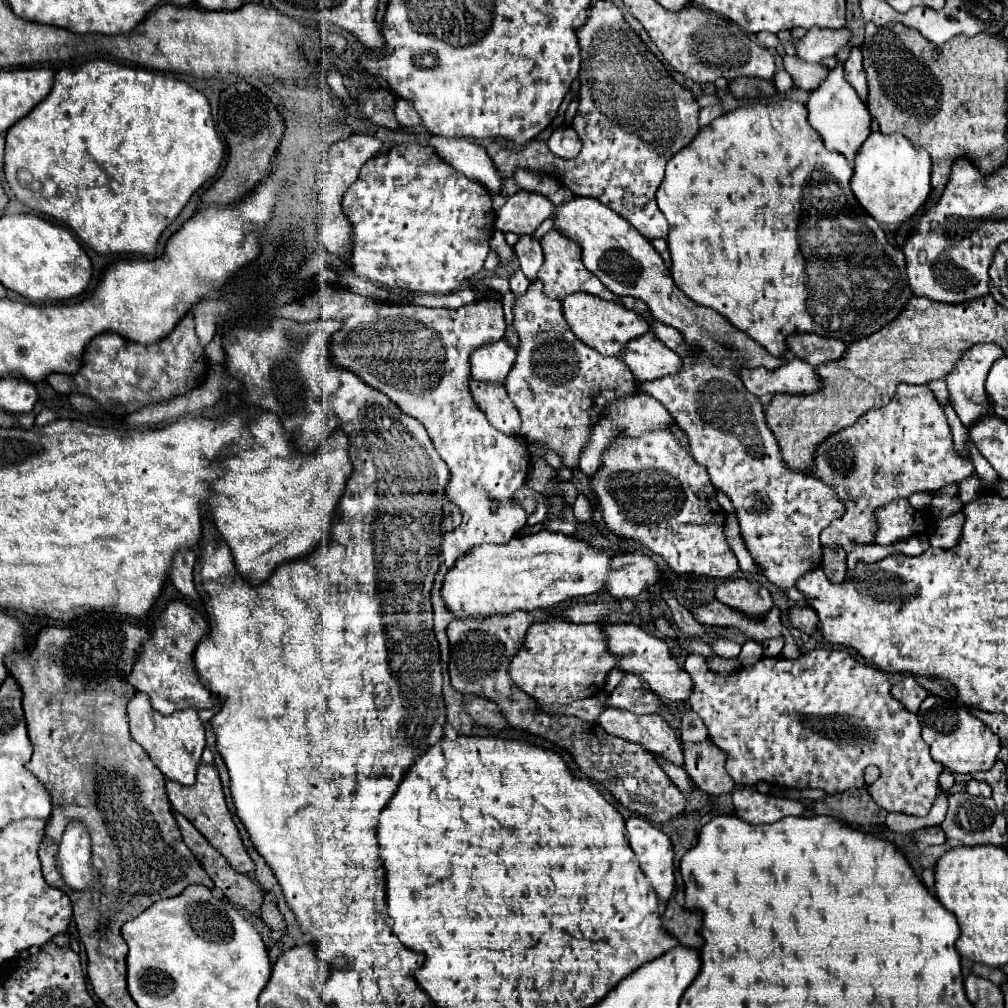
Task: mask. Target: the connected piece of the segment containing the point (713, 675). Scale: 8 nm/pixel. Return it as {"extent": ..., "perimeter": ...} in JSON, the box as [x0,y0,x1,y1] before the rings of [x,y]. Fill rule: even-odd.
{"extent":[684,650,944,816],"perimeter":[[[816,650],[816,654],[810,652],[798,660],[764,656],[756,664],[748,668],[740,666],[724,676],[710,670],[704,656],[688,654],[684,668],[694,680],[690,708],[706,724],[708,738],[728,752],[726,772],[738,786],[756,786],[764,780],[778,788],[822,788],[828,794],[866,786],[876,804],[888,812],[906,812],[914,816],[926,816],[930,812],[932,802],[940,792],[938,776],[944,768],[932,760],[930,750],[922,740],[918,716],[892,698],[892,684],[880,668],[866,666],[844,650]],[[872,764],[880,768],[880,778],[866,784],[864,770]]]}

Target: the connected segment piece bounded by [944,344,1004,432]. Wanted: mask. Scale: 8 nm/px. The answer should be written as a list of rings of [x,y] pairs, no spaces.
[[[976,344],[976,346],[972,346],[972,348],[968,348],[962,356],[960,356],[960,360],[954,364],[954,368],[952,368],[952,372],[948,372],[946,374],[946,386],[948,386],[948,394],[950,394],[950,404],[952,404],[952,408],[956,410],[956,414],[960,416],[960,420],[962,420],[962,424],[964,424],[964,428],[970,432],[970,428],[976,424],[976,422],[980,422],[982,418],[986,418],[986,416],[994,416],[994,412],[992,412],[992,404],[990,404],[990,400],[988,400],[988,394],[986,394],[986,390],[984,390],[984,380],[986,380],[986,376],[988,376],[988,370],[990,370],[990,366],[992,366],[992,362],[996,360],[996,358],[1002,358],[1004,356],[1004,350],[998,346],[998,344],[992,344],[992,346],[988,346],[988,344]]]

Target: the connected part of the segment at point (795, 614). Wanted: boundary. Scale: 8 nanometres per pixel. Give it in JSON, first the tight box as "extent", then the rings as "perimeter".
{"extent":[790,606,818,634],"perimeter":[[[802,606],[802,608],[792,608],[790,612],[790,624],[794,628],[798,628],[800,632],[806,632],[806,634],[814,634],[818,630],[818,614],[810,608],[810,606]]]}

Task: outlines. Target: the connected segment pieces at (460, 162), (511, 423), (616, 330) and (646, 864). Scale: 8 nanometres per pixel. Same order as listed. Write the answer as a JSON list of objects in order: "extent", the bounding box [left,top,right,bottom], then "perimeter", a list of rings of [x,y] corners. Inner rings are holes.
[{"extent":[430,136,504,196],"perimeter":[[[432,136],[430,142],[444,160],[448,160],[452,166],[456,166],[462,174],[466,174],[470,180],[476,180],[478,184],[484,184],[492,196],[500,194],[504,188],[504,178],[498,172],[494,160],[488,156],[484,146],[478,146],[466,138],[440,138]]]},{"extent":[470,380,521,434],"perimeter":[[[470,380],[470,390],[476,398],[476,404],[484,410],[490,424],[496,426],[504,434],[518,434],[521,427],[521,418],[514,404],[504,392],[500,384],[476,384]]]},{"extent":[564,292,650,356],"perimeter":[[[576,292],[564,298],[564,318],[568,320],[572,332],[590,348],[598,350],[604,356],[622,356],[626,344],[632,338],[638,338],[650,330],[650,324],[634,310],[628,310],[618,300],[604,300],[594,294]]]},{"extent":[626,814,674,900],"perimeter":[[[632,814],[626,818],[630,848],[638,854],[640,866],[646,872],[660,900],[668,900],[674,888],[674,852],[670,838],[650,824],[650,820]]]}]

